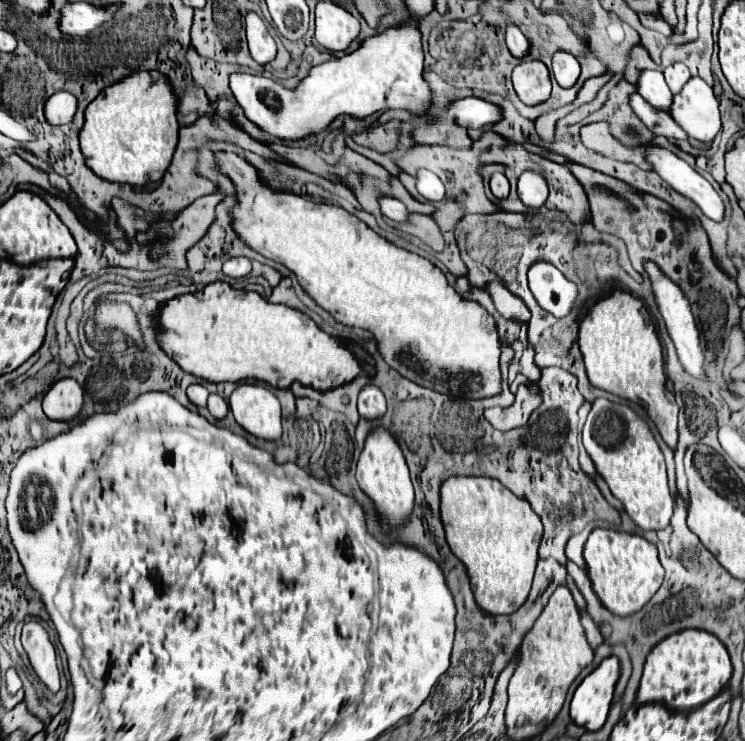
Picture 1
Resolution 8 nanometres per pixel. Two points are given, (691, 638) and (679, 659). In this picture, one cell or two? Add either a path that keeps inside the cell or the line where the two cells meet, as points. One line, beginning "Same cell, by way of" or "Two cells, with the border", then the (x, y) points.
Same cell, by way of (680, 662)

